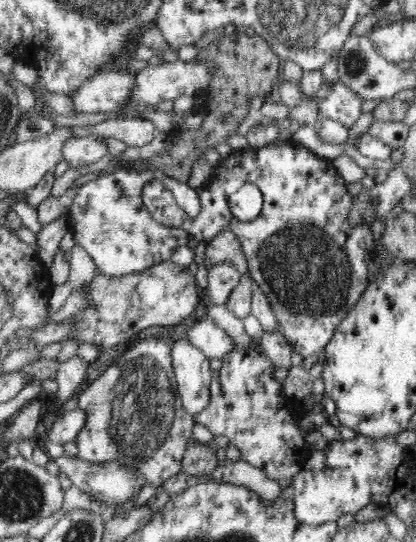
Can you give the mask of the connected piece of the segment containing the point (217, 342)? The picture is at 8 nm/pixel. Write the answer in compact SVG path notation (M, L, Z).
M210 317L196 321L187 332L189 341L199 348L206 359L224 359L234 348L234 339L225 328Z

